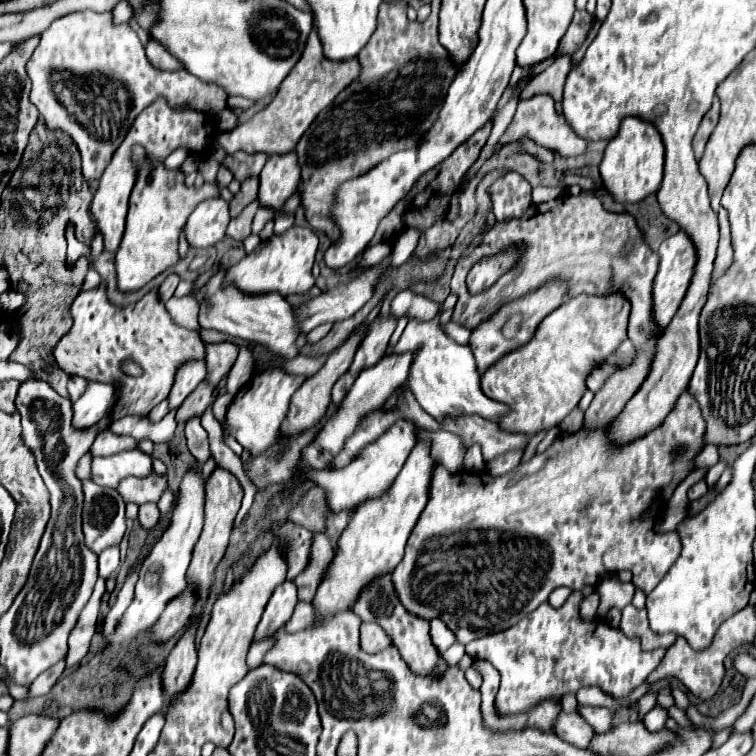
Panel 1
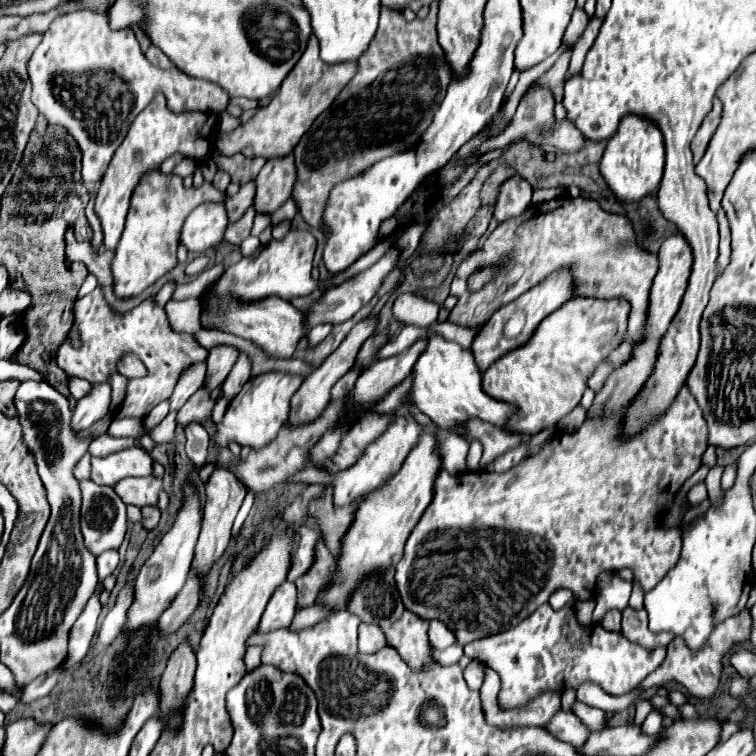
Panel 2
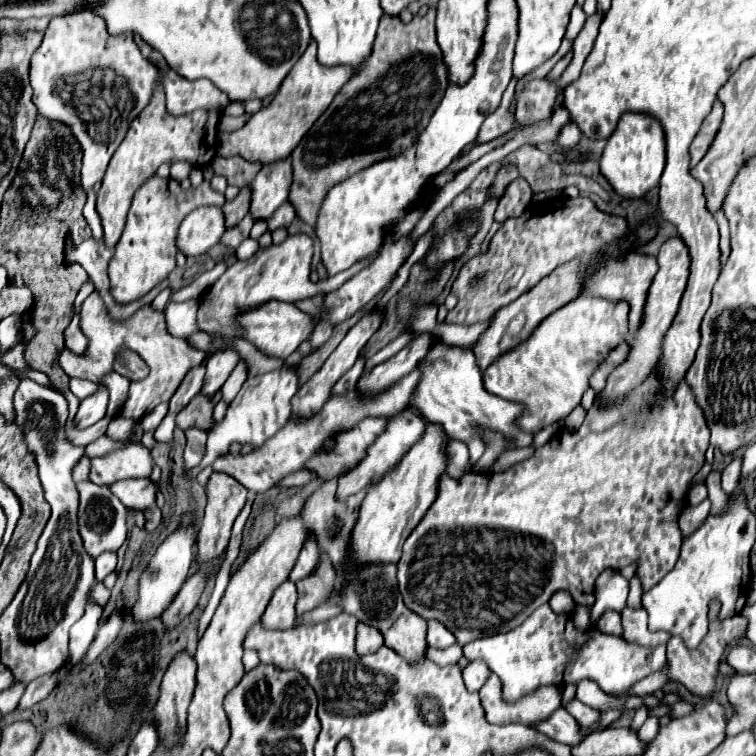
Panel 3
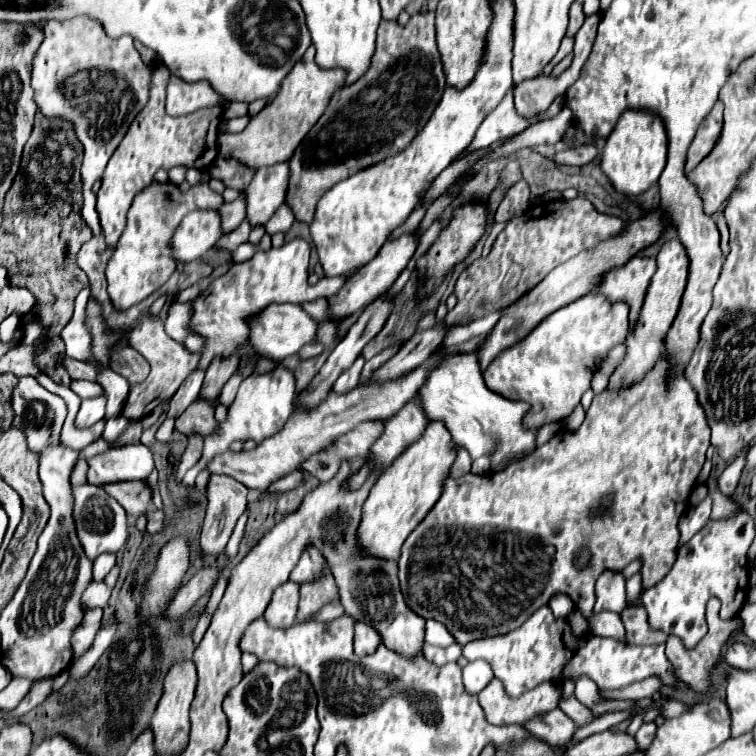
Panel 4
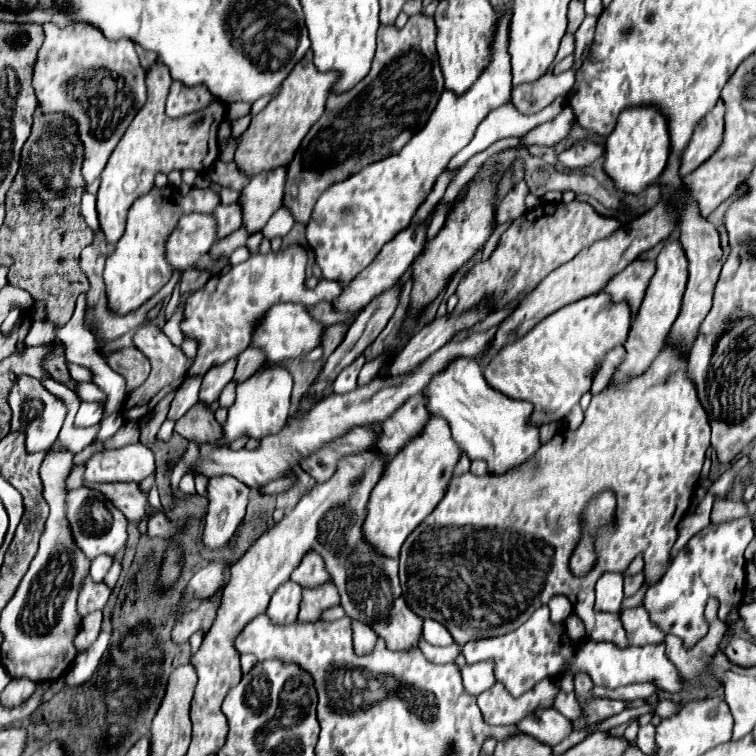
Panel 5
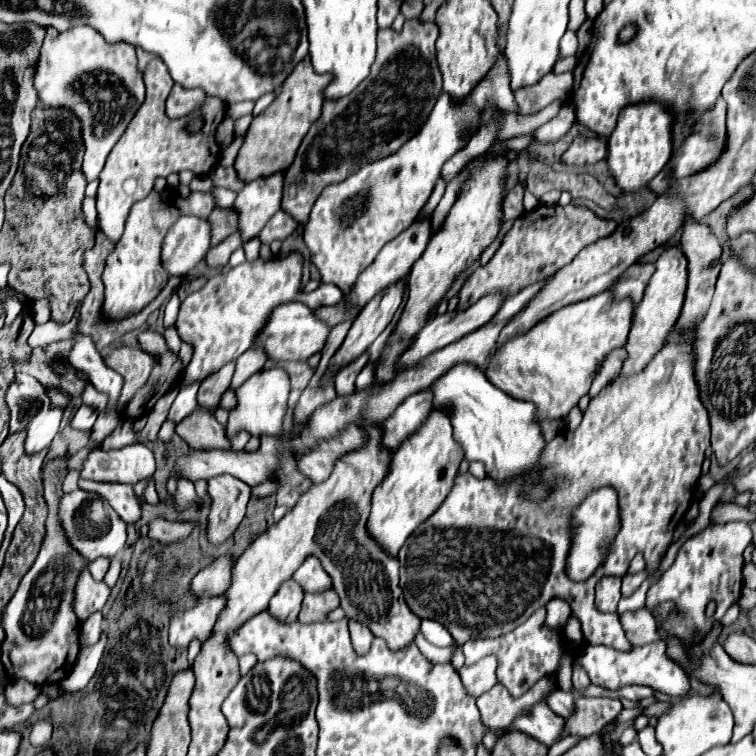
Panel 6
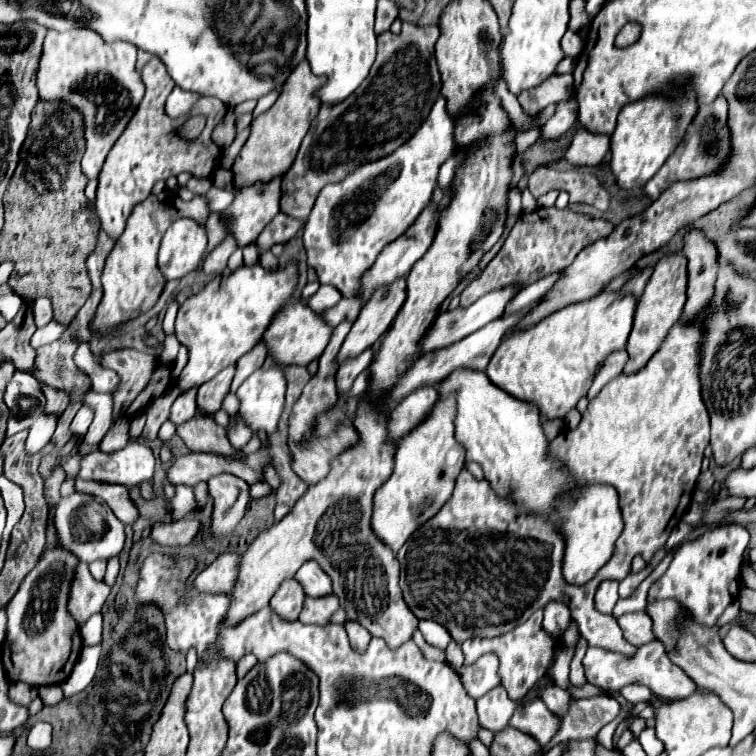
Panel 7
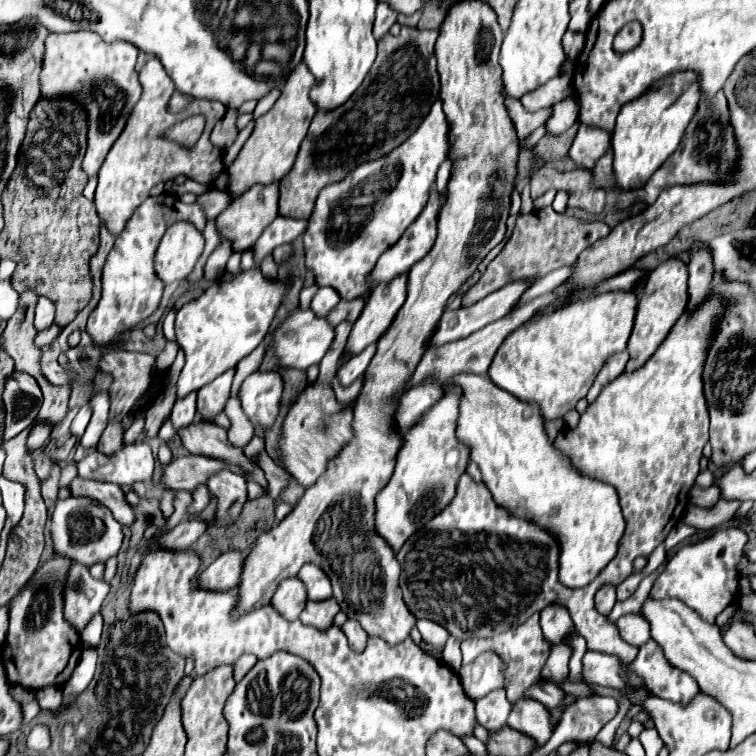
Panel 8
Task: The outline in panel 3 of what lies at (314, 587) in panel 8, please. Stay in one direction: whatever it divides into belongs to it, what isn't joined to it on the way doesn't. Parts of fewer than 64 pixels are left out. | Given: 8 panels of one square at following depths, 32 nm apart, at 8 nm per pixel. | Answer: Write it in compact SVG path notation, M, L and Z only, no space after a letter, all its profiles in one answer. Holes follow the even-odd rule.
M308 534L304 544L302 544L302 550L298 554L298 560L290 572L290 580L296 582L304 576L308 576L308 572L312 572L312 568L316 568L316 560L318 560L318 546L316 546L316 534Z

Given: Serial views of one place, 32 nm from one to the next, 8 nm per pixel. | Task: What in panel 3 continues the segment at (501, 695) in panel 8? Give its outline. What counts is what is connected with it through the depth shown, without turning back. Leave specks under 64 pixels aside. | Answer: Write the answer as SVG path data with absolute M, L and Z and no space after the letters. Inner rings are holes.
M490 674L486 684L480 690L480 700L482 708L486 712L486 720L490 724L528 724L536 726L548 716L560 708L560 690L558 688L540 688L534 696L524 696L520 704L504 704L500 700L502 684L496 674Z

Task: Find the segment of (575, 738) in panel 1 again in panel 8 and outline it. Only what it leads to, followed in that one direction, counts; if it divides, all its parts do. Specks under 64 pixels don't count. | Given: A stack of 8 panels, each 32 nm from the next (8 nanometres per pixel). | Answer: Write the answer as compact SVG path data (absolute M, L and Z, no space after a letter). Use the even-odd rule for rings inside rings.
M522 698L514 704L516 704L516 708L512 708L508 726L518 732L524 732L526 736L534 738L540 746L544 746L556 730L548 708L544 708L542 702L528 700L528 698Z

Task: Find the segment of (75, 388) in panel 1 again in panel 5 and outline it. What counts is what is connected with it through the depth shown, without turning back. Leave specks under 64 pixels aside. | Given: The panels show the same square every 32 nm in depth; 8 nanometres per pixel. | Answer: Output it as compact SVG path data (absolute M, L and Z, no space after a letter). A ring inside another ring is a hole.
M78 382L76 384L76 394L80 400L100 400L100 388L94 382Z

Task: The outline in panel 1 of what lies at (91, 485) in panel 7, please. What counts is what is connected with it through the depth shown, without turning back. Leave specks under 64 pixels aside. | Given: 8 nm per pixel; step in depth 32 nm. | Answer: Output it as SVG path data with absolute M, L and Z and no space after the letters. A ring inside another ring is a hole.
M152 472L150 476L144 476L144 478L122 480L116 490L124 498L124 502L134 502L140 506L146 502L158 502L158 498L166 488L168 488L166 476L158 476Z

